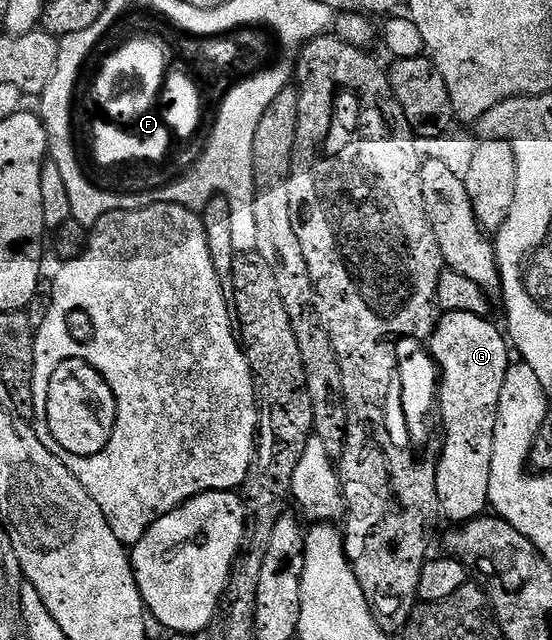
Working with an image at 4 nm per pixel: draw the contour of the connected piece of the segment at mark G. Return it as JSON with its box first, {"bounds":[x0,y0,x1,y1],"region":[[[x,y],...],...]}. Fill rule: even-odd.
{"bounds":[428,310,512,522],"region":[[[450,310],[446,317],[439,319],[434,326],[434,335],[428,341],[428,347],[434,361],[437,364],[440,373],[440,410],[442,406],[442,428],[446,431],[446,441],[442,444],[442,457],[437,457],[436,474],[436,490],[439,492],[439,506],[441,508],[441,515],[447,516],[448,519],[454,520],[450,522],[465,522],[467,520],[475,520],[477,516],[483,515],[487,511],[490,499],[488,498],[488,478],[492,470],[492,450],[496,447],[496,433],[500,428],[498,422],[498,407],[503,407],[504,399],[502,391],[504,390],[504,382],[506,381],[506,374],[512,367],[511,349],[508,347],[507,337],[504,335],[503,329],[493,324],[493,319],[477,316],[476,314],[460,314],[457,310]]]}

